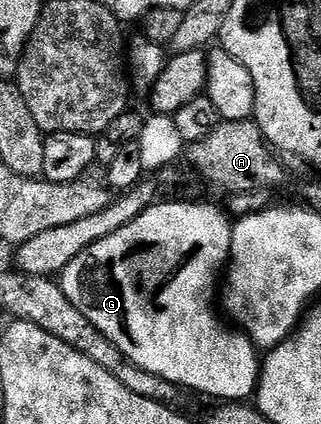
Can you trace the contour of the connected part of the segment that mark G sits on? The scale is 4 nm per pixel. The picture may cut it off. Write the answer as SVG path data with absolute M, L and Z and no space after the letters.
M157 201L126 228L118 228L114 236L90 244L82 256L65 268L58 281L70 304L138 368L175 382L185 391L197 390L231 404L255 395L262 358L247 334L237 332L231 325L223 326L221 315L212 311L212 301L218 298L218 283L232 257L233 223L221 207L220 210L204 202Z

